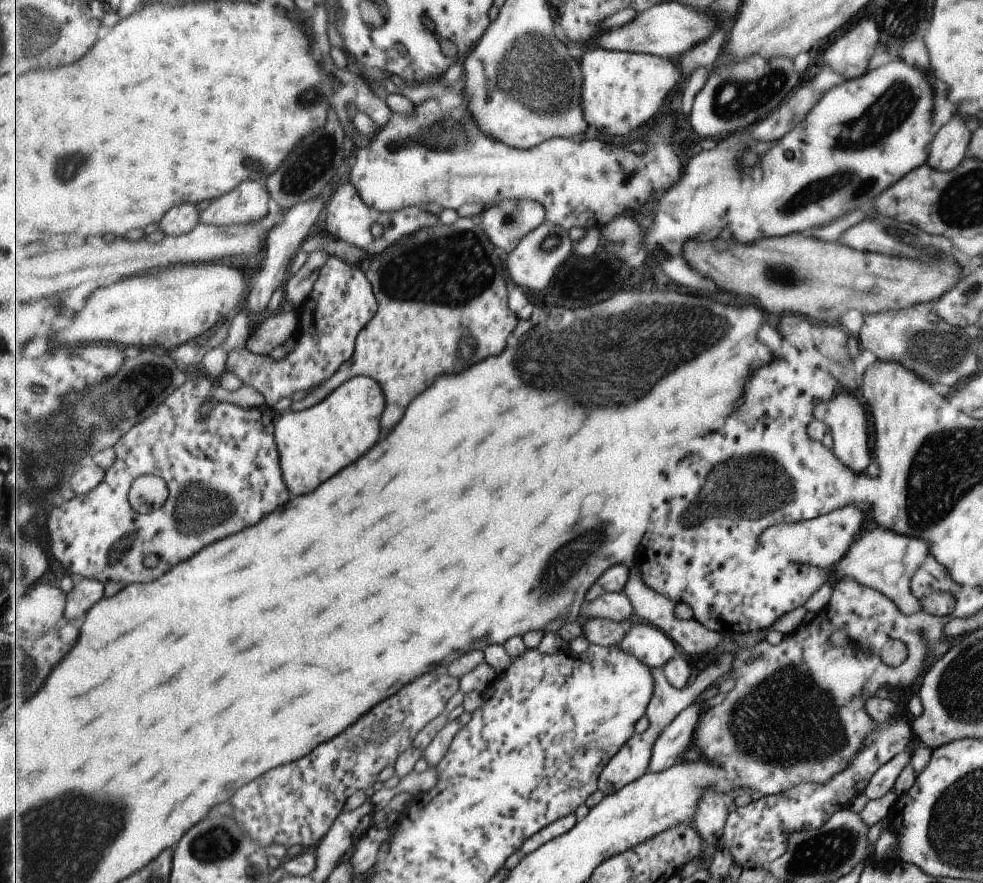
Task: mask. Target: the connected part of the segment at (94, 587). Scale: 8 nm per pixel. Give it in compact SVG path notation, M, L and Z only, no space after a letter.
M85 577L79 580L68 594L66 620L87 614L105 596L105 583Z

